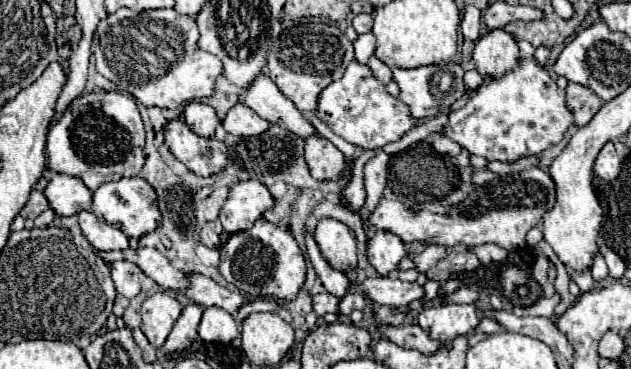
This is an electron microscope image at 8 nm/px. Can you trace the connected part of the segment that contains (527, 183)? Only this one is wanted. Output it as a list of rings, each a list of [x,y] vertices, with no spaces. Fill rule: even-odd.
[[[532,167],[520,173],[494,177],[490,183],[476,187],[476,191],[458,205],[444,205],[436,201],[400,201],[382,197],[368,217],[368,223],[376,229],[390,231],[402,239],[404,245],[424,243],[442,245],[446,249],[454,245],[476,247],[484,243],[496,243],[506,251],[516,251],[526,245],[526,233],[536,227],[544,213],[556,203],[556,185],[548,171]]]

